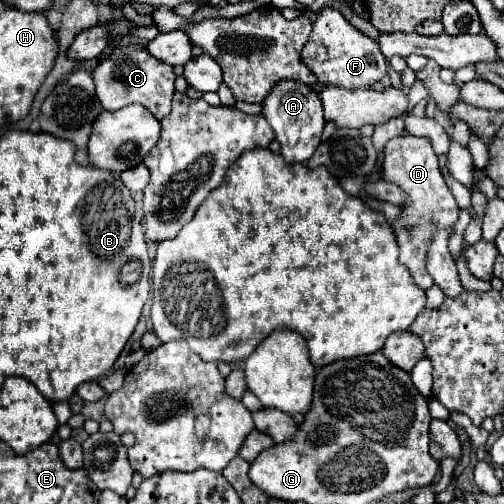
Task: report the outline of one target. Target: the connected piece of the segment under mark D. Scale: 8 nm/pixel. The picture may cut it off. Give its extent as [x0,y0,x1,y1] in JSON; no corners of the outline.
[383,135,459,289]

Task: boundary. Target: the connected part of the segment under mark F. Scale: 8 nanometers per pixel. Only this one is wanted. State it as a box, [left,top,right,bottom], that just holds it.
[301,7,389,89]

